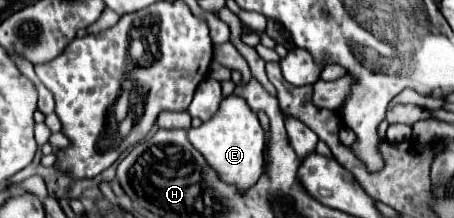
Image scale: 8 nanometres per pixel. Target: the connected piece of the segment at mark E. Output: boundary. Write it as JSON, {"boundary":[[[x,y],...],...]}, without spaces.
{"boundary":[[[225,97],[215,117],[205,121],[197,129],[189,129],[189,141],[193,147],[203,153],[207,163],[215,167],[229,183],[235,183],[239,189],[247,189],[257,183],[263,173],[263,149],[265,149],[265,131],[251,107],[241,97]]]}

